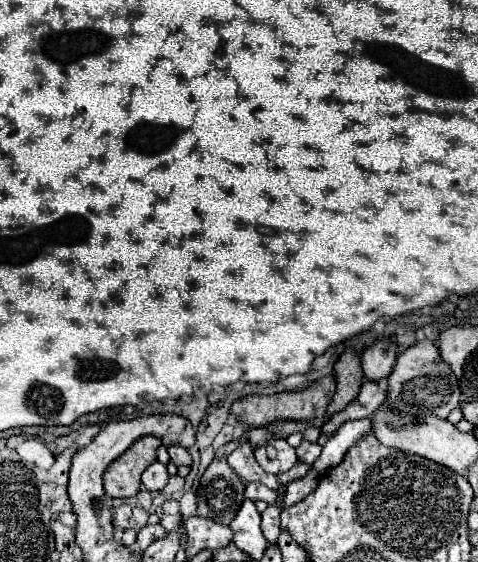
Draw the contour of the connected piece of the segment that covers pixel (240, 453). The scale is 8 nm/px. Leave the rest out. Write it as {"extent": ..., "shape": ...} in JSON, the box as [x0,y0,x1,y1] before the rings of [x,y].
{"extent":[229,442,279,490],"shape":[[[245,442],[243,446],[239,446],[237,450],[233,450],[229,454],[229,464],[231,468],[245,480],[245,482],[259,482],[265,484],[267,488],[277,490],[279,488],[279,480],[275,474],[267,474],[253,458],[253,448],[249,442]]]}

